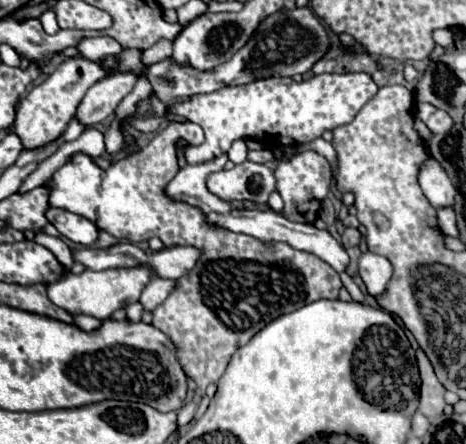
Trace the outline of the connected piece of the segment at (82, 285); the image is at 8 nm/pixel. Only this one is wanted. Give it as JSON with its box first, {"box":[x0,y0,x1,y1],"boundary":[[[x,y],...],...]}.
{"box":[47,266,153,320],"boundary":[[[135,266],[135,268],[111,268],[111,270],[101,270],[101,272],[93,272],[93,270],[85,270],[81,274],[65,274],[59,282],[49,284],[47,286],[47,296],[49,300],[67,310],[69,314],[87,314],[87,316],[95,316],[99,320],[107,320],[117,308],[123,308],[137,302],[141,290],[145,288],[145,284],[153,278],[153,272],[149,270],[149,266]]]}

